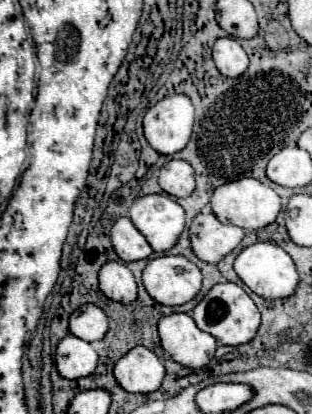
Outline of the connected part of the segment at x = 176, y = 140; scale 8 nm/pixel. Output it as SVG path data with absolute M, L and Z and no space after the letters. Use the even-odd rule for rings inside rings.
M171 95L149 107L143 117L143 131L149 145L161 155L181 151L193 131L193 105L187 95Z

